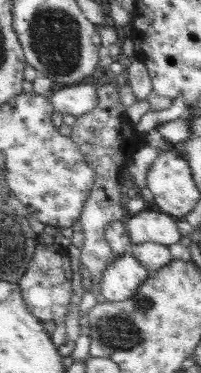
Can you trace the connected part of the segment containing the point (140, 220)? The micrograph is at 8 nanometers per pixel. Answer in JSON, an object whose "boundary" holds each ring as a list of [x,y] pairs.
{"boundary":[[[147,207],[130,217],[126,228],[135,244],[154,242],[169,246],[178,243],[182,237],[178,231],[177,219],[154,207]]]}

